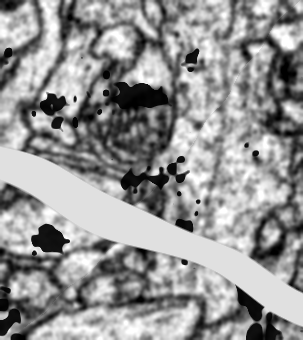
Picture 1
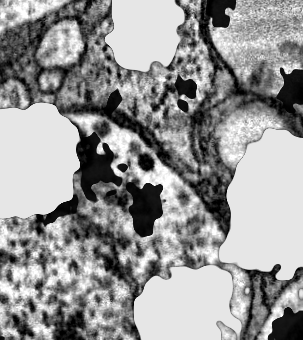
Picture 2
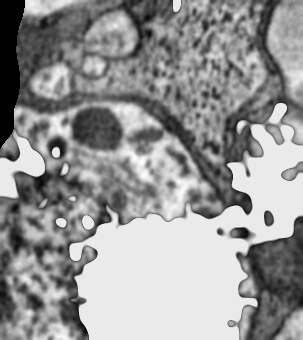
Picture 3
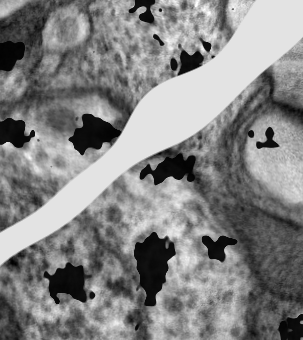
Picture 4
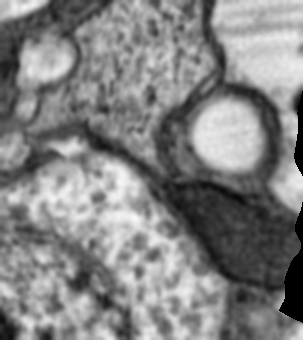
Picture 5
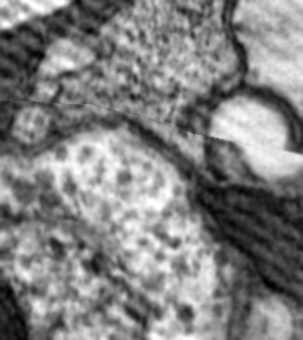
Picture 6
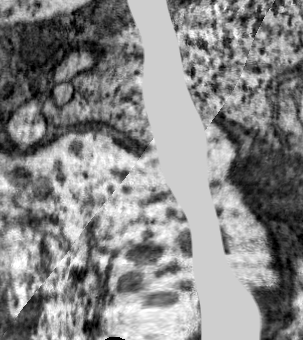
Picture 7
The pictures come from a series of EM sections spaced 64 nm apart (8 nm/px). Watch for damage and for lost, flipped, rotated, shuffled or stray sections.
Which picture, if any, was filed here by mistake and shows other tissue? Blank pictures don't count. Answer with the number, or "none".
1

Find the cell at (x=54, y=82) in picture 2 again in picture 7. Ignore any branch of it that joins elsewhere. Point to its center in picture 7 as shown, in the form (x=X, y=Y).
(x=64, y=94)

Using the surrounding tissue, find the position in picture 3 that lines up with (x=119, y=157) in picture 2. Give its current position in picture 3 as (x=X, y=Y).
(x=156, y=148)

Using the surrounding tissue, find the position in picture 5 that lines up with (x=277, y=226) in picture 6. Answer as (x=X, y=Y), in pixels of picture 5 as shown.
(x=237, y=221)

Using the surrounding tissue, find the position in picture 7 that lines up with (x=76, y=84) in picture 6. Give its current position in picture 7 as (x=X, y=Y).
(x=91, y=82)

